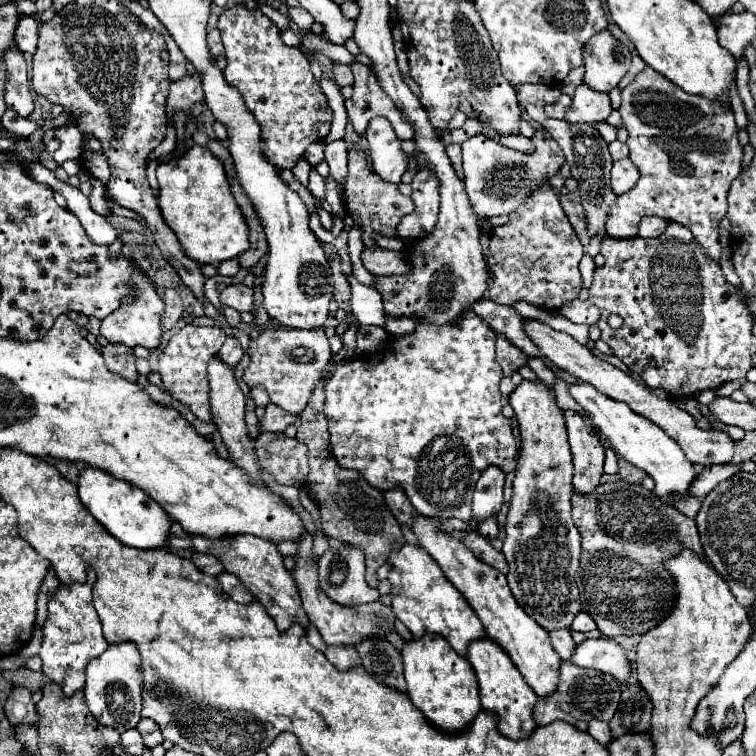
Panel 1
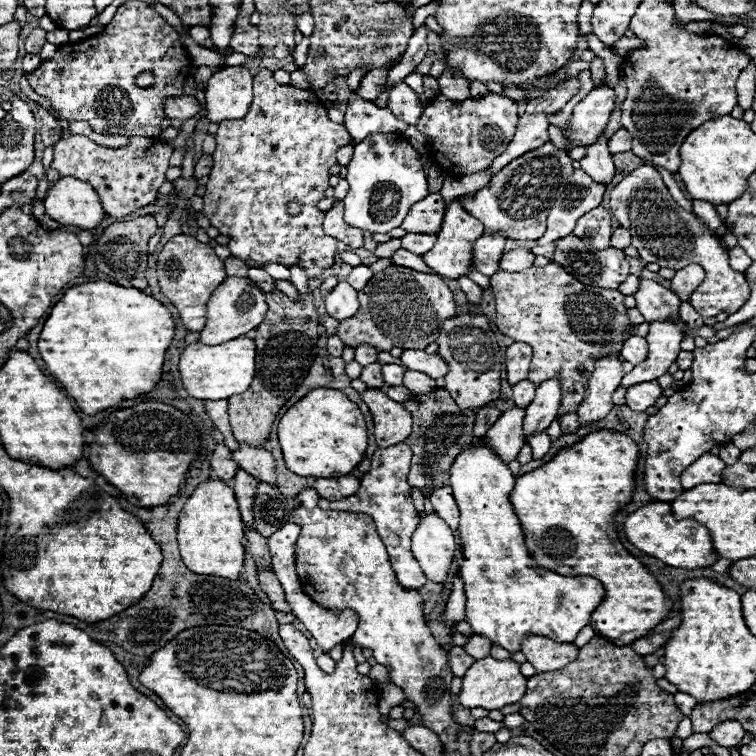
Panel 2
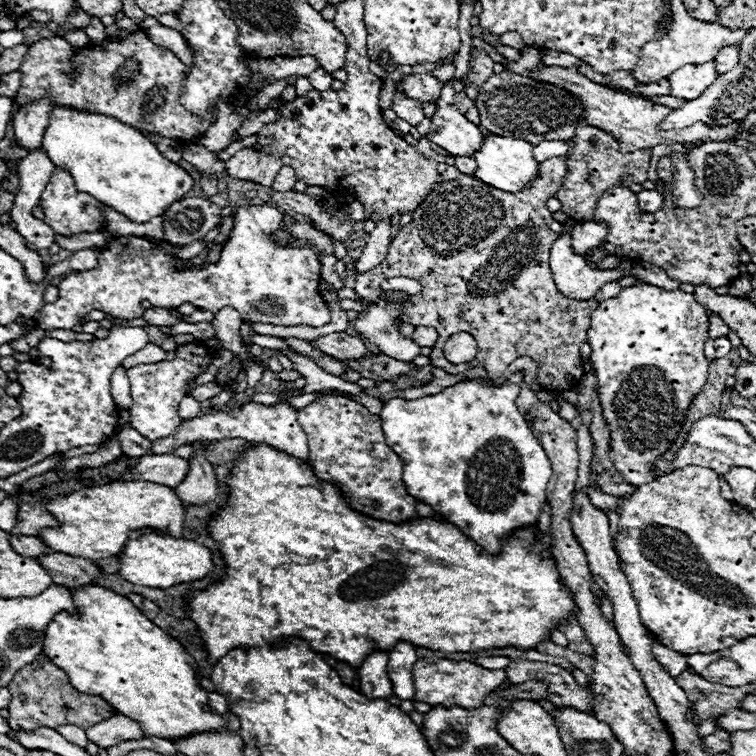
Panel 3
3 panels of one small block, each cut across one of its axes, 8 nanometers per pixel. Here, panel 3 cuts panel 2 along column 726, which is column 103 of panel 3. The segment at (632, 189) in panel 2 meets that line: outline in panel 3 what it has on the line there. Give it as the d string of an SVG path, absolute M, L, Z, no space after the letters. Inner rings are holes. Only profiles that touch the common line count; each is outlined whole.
M268 204L240 206L234 214L234 228L230 232L226 246L220 252L220 260L216 264L206 264L206 266L200 266L194 270L184 270L184 272L176 270L176 264L180 264L180 260L176 260L172 254L164 252L156 242L150 242L146 238L136 238L136 236L118 236L108 246L102 248L100 266L96 270L72 272L58 284L60 296L56 302L52 302L50 306L44 306L38 312L38 318L36 318L38 328L42 328L42 330L50 330L50 328L70 330L78 324L78 318L88 314L90 310L100 310L100 312L110 314L112 318L120 318L120 320L142 318L142 314L144 314L144 310L140 306L142 300L148 300L156 308L168 308L168 310L176 308L184 302L190 302L196 308L210 310L214 314L220 312L222 308L230 306L240 312L244 322L262 322L262 324L272 324L272 326L300 326L300 324L312 326L312 328L324 326L326 322L330 322L330 310L318 292L320 268L322 268L320 254L326 254L326 256L334 254L332 240L308 222L294 222L290 226L284 226L282 220L284 220L284 214L274 206L268 206ZM276 230L308 232L308 242L312 244L312 248L282 246L282 244L274 242L272 234Z

